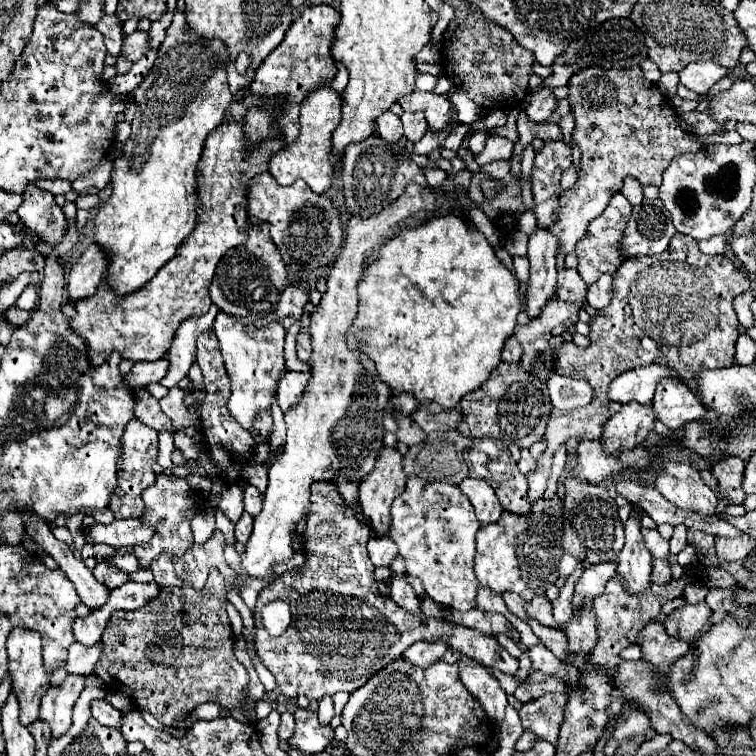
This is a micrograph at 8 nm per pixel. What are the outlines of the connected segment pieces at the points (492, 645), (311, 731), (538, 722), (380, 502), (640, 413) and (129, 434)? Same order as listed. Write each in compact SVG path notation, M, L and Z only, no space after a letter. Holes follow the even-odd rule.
M331 481L313 483L307 529L303 535L305 563L299 567L299 573L283 573L277 577L259 593L253 609L257 655L273 673L285 697L305 695L307 699L321 701L323 695L335 695L337 691L353 693L387 663L401 657L415 641L439 639L485 667L517 673L519 661L513 659L495 637L421 613L411 615L397 607L387 595L383 597L379 593L373 575L375 567L367 555L371 529L361 519L359 511L347 507ZM271 599L287 601L293 613L289 629L279 637L271 637L261 625L261 609Z
M297 709L295 725L297 725L295 735L289 739L289 745L309 755L325 751L325 747L335 737L335 729L331 725L321 725L317 719L317 713L311 709Z
M547 693L531 703L525 703L519 711L523 729L529 729L539 739L545 739L555 745L559 737L559 727L565 717L567 701L567 693Z
M383 447L369 479L359 485L359 503L377 537L389 533L389 507L401 491L405 491L405 473L401 453L393 447Z
M637 401L625 403L623 409L613 415L605 427L605 451L613 455L617 451L625 451L639 445L654 430L655 421L651 405L641 405Z
M133 419L123 433L123 453L121 453L121 467L117 467L117 487L115 495L111 495L107 505L113 511L115 519L143 515L145 503L141 499L141 493L155 483L157 477L157 473L153 471L155 463L157 463L157 431L143 425L139 419Z

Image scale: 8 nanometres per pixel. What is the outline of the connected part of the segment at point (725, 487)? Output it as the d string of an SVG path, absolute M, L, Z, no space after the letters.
M727 457L711 469L713 477L717 479L721 495L725 495L727 501L733 505L741 505L745 501L745 493L741 489L743 469L745 469L745 463L739 457Z

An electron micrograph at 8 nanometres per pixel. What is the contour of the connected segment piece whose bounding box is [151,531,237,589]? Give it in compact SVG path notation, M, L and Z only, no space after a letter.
M215 531L213 537L203 545L193 545L185 555L173 557L173 555L161 555L153 561L153 575L155 581L165 585L189 585L193 589L201 589L205 585L205 579L209 575L209 569L219 569L225 577L225 589L229 587L229 579L237 575L223 557L225 549L225 537L221 531Z

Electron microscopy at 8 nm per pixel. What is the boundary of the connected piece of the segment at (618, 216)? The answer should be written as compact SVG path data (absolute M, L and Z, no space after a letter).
M617 193L617 195L613 195L613 199L611 199L609 205L605 207L605 211L603 211L597 219L593 219L593 221L589 223L583 241L581 241L581 243L577 245L577 249L575 249L575 253L577 253L577 257L579 257L579 267L577 267L577 271L579 271L581 279L583 279L587 285L593 285L603 273L613 275L613 273L617 271L617 267L621 265L623 259L621 259L619 251L617 251L617 243L619 243L621 237L623 237L623 231L625 231L625 225L627 225L629 215L631 215L631 203L629 203L621 193Z

